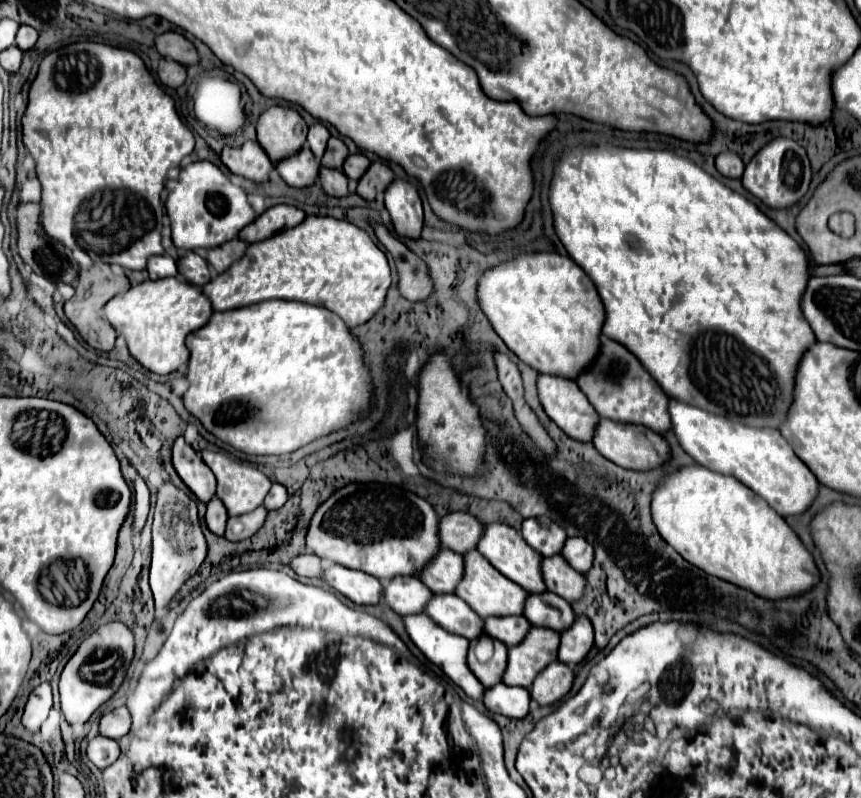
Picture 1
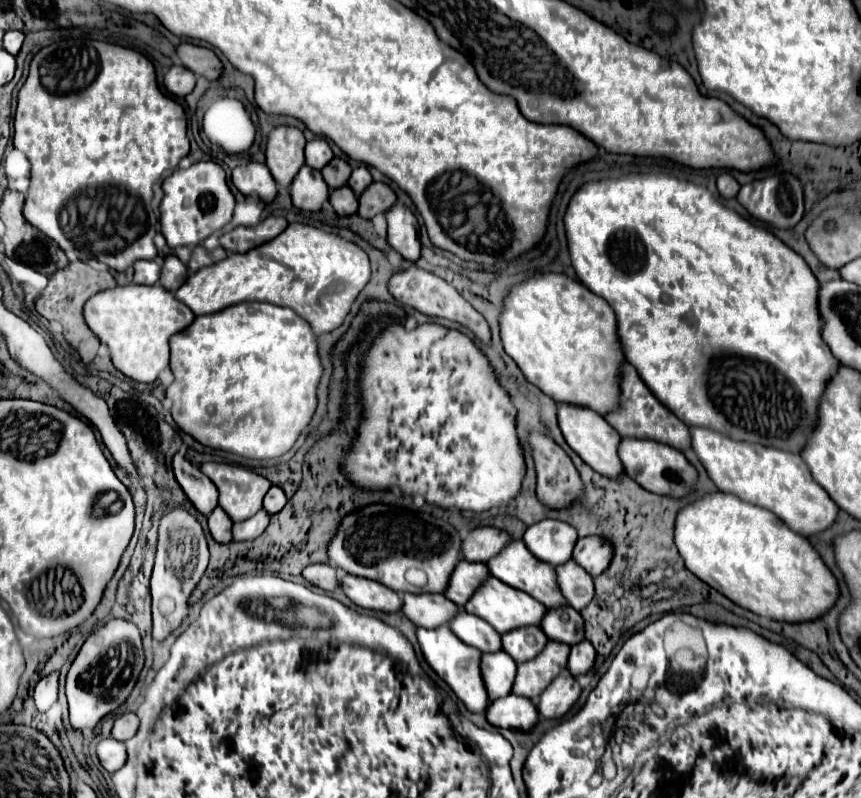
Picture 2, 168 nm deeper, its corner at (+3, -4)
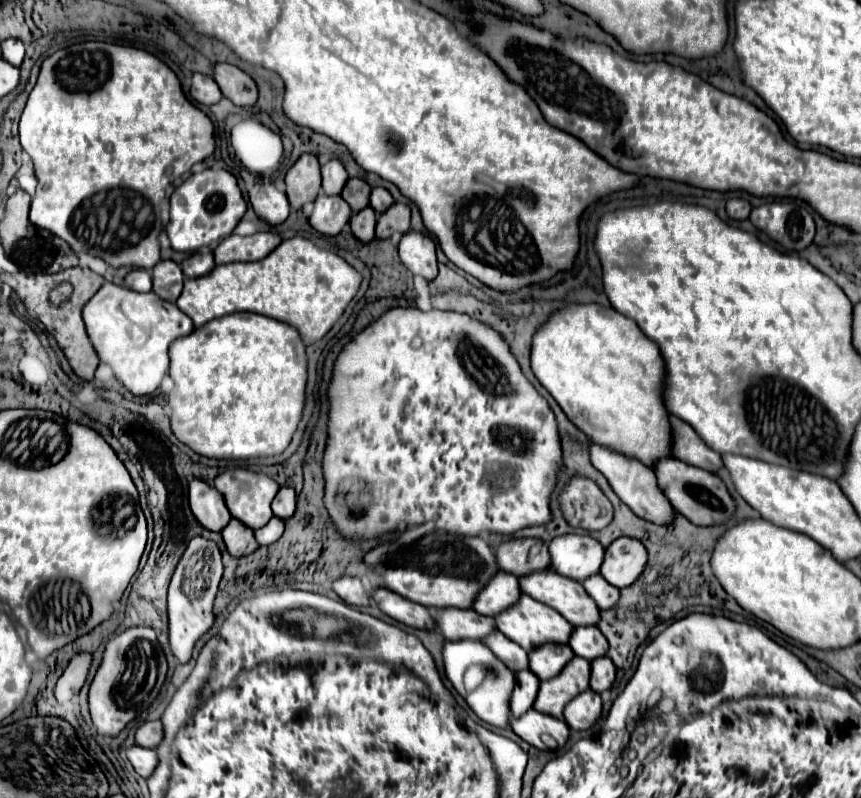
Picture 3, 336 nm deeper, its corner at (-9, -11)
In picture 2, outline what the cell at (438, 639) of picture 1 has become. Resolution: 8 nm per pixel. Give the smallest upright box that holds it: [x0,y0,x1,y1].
[416,625,488,713]

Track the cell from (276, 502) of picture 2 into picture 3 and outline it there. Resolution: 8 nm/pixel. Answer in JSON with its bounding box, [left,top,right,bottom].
[272,486,296,520]

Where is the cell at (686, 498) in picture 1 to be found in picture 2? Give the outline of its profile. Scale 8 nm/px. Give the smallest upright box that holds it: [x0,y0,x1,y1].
[674,493,838,623]

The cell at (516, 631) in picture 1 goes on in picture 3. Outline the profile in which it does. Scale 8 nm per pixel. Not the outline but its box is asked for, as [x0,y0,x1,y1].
[528,644,574,680]

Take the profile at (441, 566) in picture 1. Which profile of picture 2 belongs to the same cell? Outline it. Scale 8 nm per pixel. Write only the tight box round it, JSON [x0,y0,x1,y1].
[444,559,490,607]

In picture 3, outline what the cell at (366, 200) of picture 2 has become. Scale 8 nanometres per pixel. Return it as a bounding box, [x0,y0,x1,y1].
[376,202,410,238]

